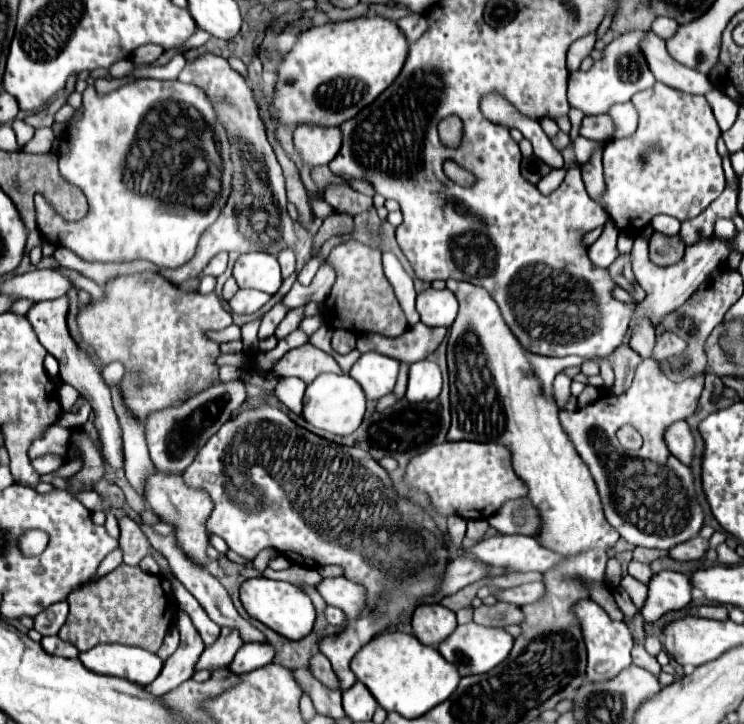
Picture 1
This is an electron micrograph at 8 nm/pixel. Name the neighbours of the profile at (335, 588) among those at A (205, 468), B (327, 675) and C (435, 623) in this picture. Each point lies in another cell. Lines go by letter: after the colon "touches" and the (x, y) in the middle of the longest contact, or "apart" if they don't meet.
A: touches (367, 593)
B: apart
C: apart

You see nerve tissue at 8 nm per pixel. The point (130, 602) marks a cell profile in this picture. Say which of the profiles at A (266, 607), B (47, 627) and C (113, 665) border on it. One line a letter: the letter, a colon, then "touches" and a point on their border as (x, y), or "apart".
A: apart
B: touches (67, 617)
C: touches (120, 643)

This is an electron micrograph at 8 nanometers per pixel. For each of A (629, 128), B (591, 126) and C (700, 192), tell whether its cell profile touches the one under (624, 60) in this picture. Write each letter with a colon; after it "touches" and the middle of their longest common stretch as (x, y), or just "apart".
A: touches (618, 103)
B: touches (596, 114)
C: touches (642, 89)

